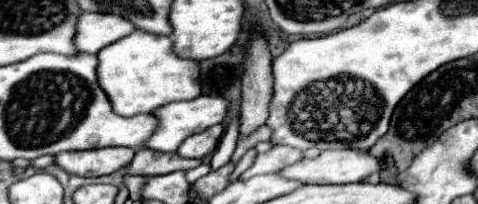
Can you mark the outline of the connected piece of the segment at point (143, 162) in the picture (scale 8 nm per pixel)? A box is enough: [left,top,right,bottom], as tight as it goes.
[127,148,201,176]

